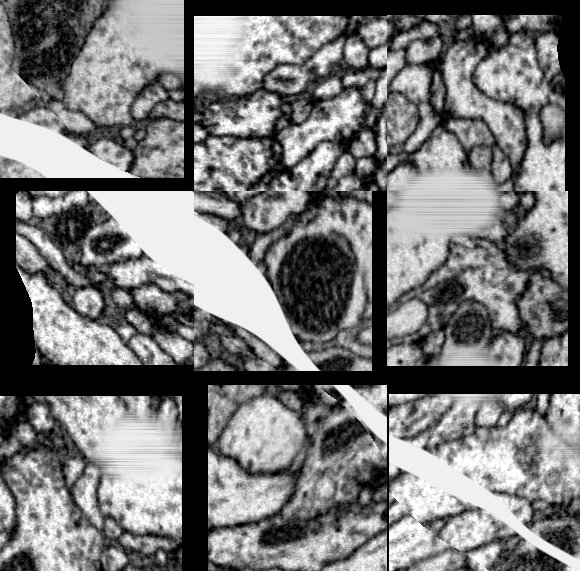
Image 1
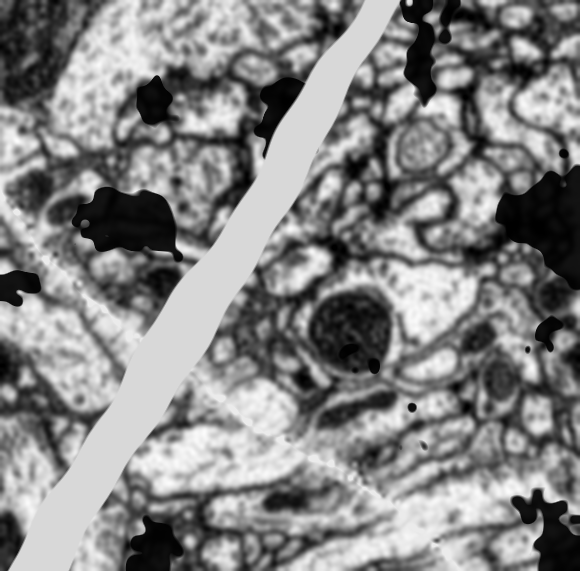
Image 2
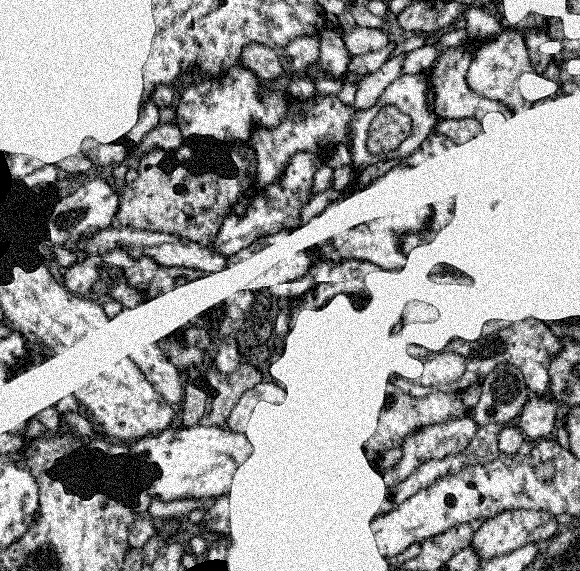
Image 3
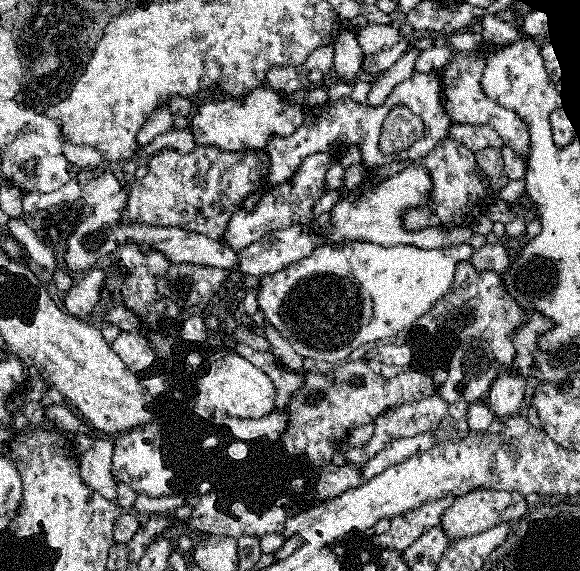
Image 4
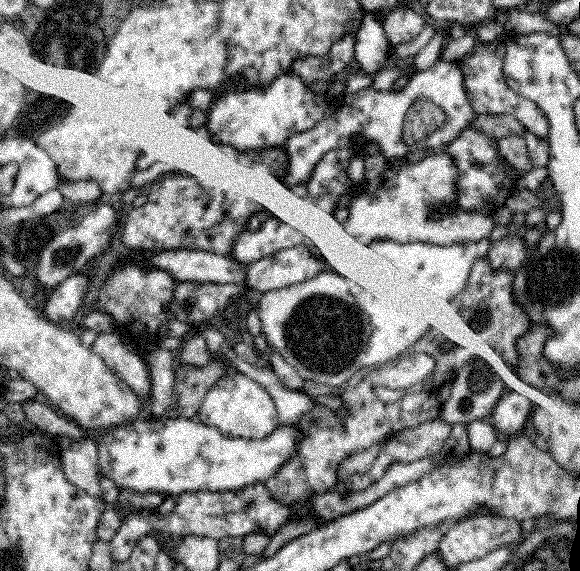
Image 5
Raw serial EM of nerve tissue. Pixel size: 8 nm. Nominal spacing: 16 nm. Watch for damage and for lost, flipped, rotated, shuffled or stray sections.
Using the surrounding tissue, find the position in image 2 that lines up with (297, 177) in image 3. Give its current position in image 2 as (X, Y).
(327, 191)

